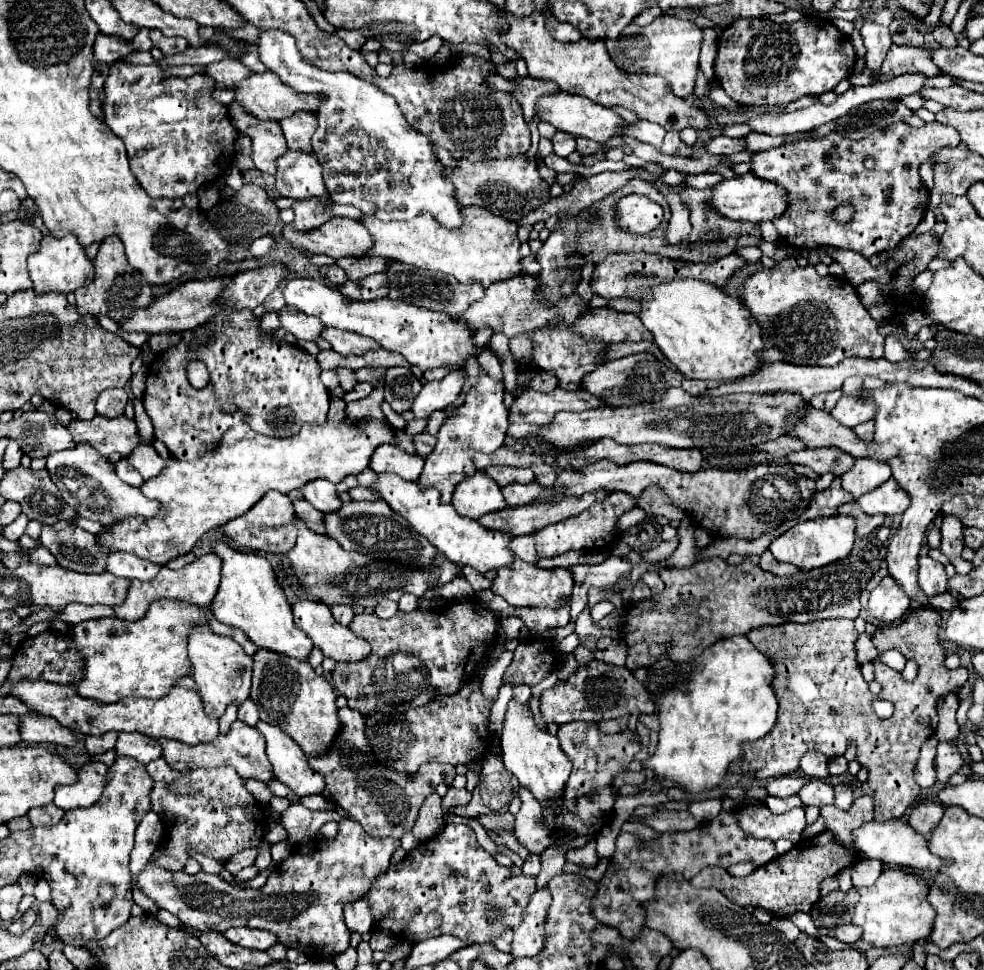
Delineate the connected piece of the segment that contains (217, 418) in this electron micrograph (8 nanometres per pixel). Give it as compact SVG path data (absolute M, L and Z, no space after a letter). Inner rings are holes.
M244 309L244 313L220 313L216 319L206 323L200 331L204 337L214 335L214 341L208 343L200 351L190 351L190 339L198 335L198 331L184 331L184 343L166 349L148 369L148 381L144 391L144 409L154 425L154 437L162 441L172 457L176 459L196 459L204 451L212 449L216 441L234 425L242 421L242 415L250 415L250 427L256 433L264 433L268 437L292 437L300 431L302 423L324 423L330 403L330 393L320 381L320 367L316 357L302 351L296 345L274 343L270 335L260 335L256 331L258 319L252 311ZM200 359L206 363L210 371L210 383L204 389L194 389L188 383L186 367L190 361Z

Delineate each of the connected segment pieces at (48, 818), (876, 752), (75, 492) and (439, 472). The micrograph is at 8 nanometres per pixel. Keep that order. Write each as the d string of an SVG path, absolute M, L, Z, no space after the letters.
M48 803L44 807L34 807L28 811L28 819L32 825L56 825L60 819L62 819L64 811L60 811L54 803Z
M916 607L912 609L902 621L890 623L882 629L878 629L872 635L874 647L882 653L886 649L898 649L906 659L914 659L918 663L918 677L908 683L902 679L901 673L897 672L879 660L874 660L875 679L882 683L882 699L892 701L898 711L890 719L878 719L872 701L878 699L874 693L870 693L868 683L860 675L860 665L856 661L856 649L854 641L858 633L852 627L850 619L826 619L826 621L812 621L806 625L796 625L796 623L786 623L780 627L758 627L752 629L746 637L750 643L764 653L774 667L774 681L772 689L776 693L776 699L780 703L778 709L778 721L774 729L760 741L752 743L748 749L744 749L744 757L740 761L740 767L744 773L754 773L756 779L770 779L770 777L782 777L796 773L800 767L800 759L808 751L816 751L826 755L828 759L844 755L846 743L853 742L857 746L856 760L862 767L868 769L868 783L872 785L874 791L874 819L876 821L888 821L888 819L900 819L906 815L906 811L912 807L916 797L920 795L918 783L912 779L912 767L916 767L918 753L922 743L928 739L932 727L928 725L928 719L938 719L936 717L936 699L942 697L948 691L956 691L956 685L966 683L968 669L958 667L958 669L946 669L944 667L944 657L946 651L938 641L938 631L940 631L940 611L932 607Z
M76 443L72 449L56 451L46 457L46 469L60 489L66 505L74 507L80 517L86 517L90 521L116 521L116 517L126 517L126 515L142 515L142 517L152 517L158 513L158 501L146 499L140 489L134 489L126 483L122 483L114 467L108 465L108 459L88 443Z
M484 369L478 375L478 383L466 393L466 399L460 407L452 409L452 415L442 423L438 435L436 435L436 447L426 457L424 471L418 479L422 487L434 487L440 491L440 499L444 503L450 503L452 489L468 477L468 473L474 473L472 457L476 451L492 453L498 445L502 445L508 429L508 407L504 405L506 387L502 381L494 381Z

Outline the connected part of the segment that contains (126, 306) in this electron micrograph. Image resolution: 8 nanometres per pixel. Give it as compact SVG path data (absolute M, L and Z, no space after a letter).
M112 235L100 243L98 255L94 259L94 269L96 269L96 273L94 273L92 283L74 291L76 293L76 305L78 305L80 313L84 313L84 315L86 313L90 313L90 315L102 313L102 315L118 321L126 313L132 313L132 309L150 305L152 285L144 279L144 275L140 271L134 271L128 265L126 255L124 255L124 245L116 235Z

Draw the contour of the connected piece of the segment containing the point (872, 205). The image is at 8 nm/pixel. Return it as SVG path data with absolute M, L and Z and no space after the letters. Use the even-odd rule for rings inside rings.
M938 121L924 123L922 127L914 129L906 123L892 123L888 127L876 129L872 135L854 141L840 133L830 133L826 137L820 137L816 141L796 141L794 145L780 145L772 147L760 153L754 153L750 159L750 171L764 181L776 183L782 189L786 189L788 207L782 217L776 217L772 223L776 231L780 233L780 239L784 245L794 249L818 249L818 247L840 247L840 249L852 249L862 253L866 259L896 247L902 237L910 235L914 227L922 221L930 193L924 187L920 179L920 163L930 157L936 149L942 145L958 145L960 135L956 129L948 125L940 125ZM872 157L876 161L874 169L864 167L864 159ZM850 203L854 207L854 217L846 223L840 223L834 219L836 205Z

